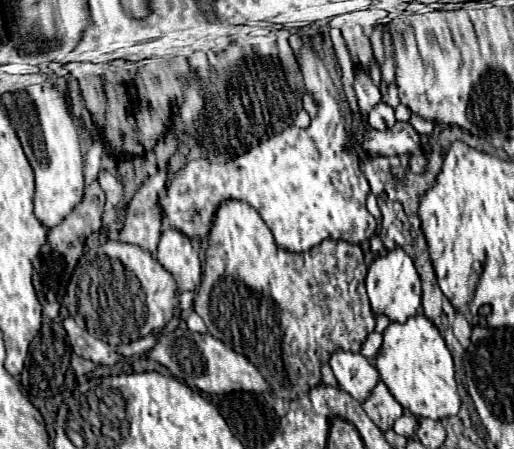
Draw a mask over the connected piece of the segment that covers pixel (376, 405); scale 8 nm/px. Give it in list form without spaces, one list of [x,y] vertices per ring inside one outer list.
[[[384,383],[376,385],[376,389],[368,397],[368,401],[362,403],[362,409],[376,423],[376,427],[380,431],[392,429],[394,421],[404,413],[400,403],[396,403],[396,399],[392,399],[392,395],[388,395],[388,387],[384,387]]]

